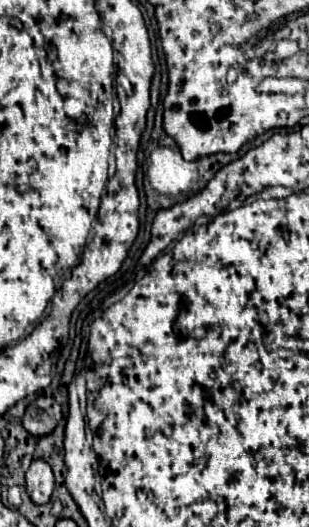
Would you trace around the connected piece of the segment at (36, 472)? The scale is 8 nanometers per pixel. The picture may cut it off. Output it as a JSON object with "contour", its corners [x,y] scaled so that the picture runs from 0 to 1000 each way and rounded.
{"contour":[[[113,871],[81,898],[81,909],[87,909],[87,935],[107,947],[107,954],[152,954],[165,947],[178,905],[159,879],[146,879],[139,871]]]}

